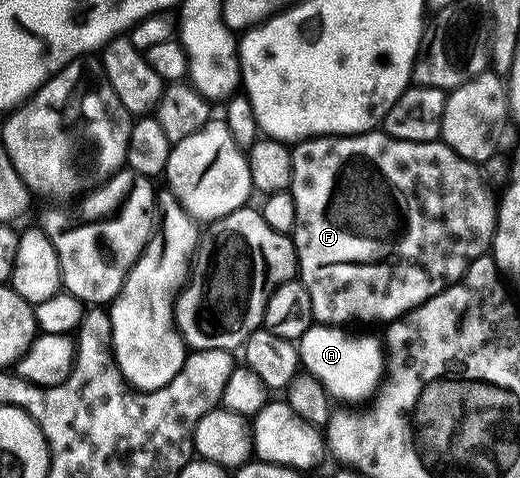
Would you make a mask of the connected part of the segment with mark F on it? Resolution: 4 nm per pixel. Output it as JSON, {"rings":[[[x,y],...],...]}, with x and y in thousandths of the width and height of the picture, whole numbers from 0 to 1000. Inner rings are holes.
{"rings":[[[729,270],[712,272],[706,280],[673,280],[667,285],[617,285],[613,289],[587,289],[583,297],[571,297],[560,308],[562,318],[562,385],[558,404],[565,418],[565,435],[569,437],[569,477],[562,483],[558,496],[569,508],[569,546],[573,550],[573,582],[585,592],[588,611],[596,611],[596,636],[600,638],[600,663],[610,676],[625,682],[660,684],[662,674],[733,674],[744,678],[760,674],[775,657],[790,653],[798,640],[808,640],[819,628],[827,628],[842,611],[850,611],[860,598],[879,590],[896,569],[896,561],[919,536],[940,529],[946,513],[946,496],[954,483],[954,444],[958,437],[956,416],[946,414],[946,406],[938,400],[938,389],[931,383],[931,372],[923,366],[925,349],[913,339],[896,335],[888,326],[881,326],[881,318],[873,318],[862,308],[852,293],[835,297],[790,297],[788,293],[765,293],[750,282],[733,276]]]}

